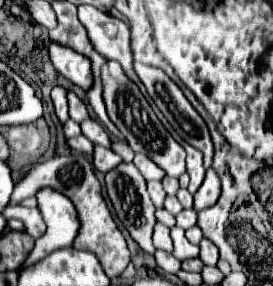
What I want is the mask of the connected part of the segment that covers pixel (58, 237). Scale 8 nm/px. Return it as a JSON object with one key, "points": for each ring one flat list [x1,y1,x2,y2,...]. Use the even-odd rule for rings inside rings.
{"points":[[50,188,38,192,38,210,42,212,48,228,46,228,46,234,36,240,36,246,30,252,24,266,30,266,42,260,46,254,58,248,72,246,80,230,80,220,74,204,60,192,54,192]]}

